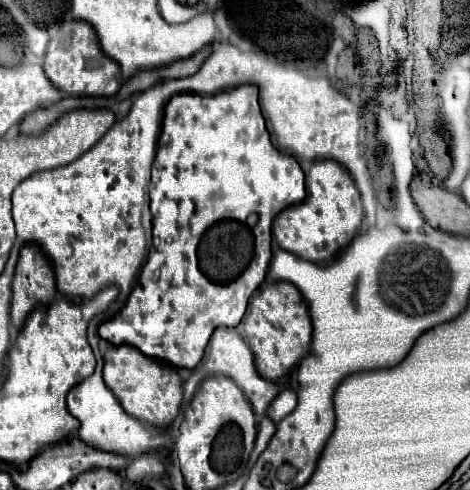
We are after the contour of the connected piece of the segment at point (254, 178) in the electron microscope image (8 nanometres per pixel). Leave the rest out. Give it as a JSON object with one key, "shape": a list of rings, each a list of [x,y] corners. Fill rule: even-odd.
{"shape":[[[239,85],[217,95],[175,95],[165,107],[163,131],[157,157],[153,161],[149,184],[152,239],[147,261],[139,276],[139,285],[129,295],[121,313],[99,327],[101,339],[113,345],[133,345],[143,355],[159,359],[175,369],[195,369],[203,349],[217,327],[237,327],[245,315],[251,293],[263,283],[271,259],[271,223],[279,211],[305,199],[305,175],[291,155],[279,153],[265,127],[259,109],[259,89]],[[249,213],[259,215],[253,233],[253,257],[245,271],[227,285],[211,283],[197,265],[197,245],[203,233],[219,221],[245,223]]]}

